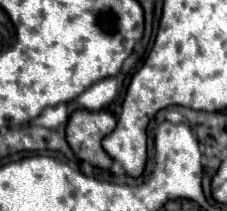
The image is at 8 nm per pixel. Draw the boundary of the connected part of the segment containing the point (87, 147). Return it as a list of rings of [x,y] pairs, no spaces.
[[[78,109],[66,125],[66,141],[80,161],[100,169],[110,169],[112,159],[104,153],[100,141],[116,127],[116,117],[110,111]]]

